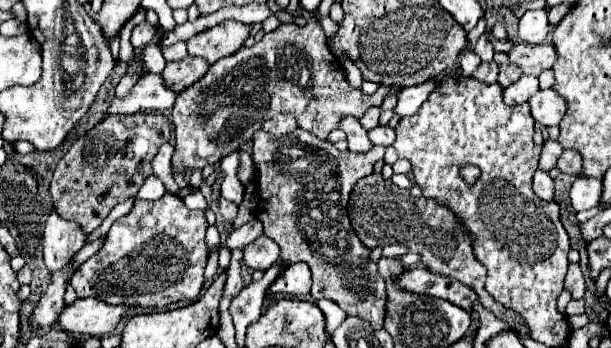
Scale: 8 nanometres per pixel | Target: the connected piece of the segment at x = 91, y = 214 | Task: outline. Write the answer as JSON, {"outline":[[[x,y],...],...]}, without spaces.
{"outline":[[[160,113],[114,115],[102,119],[84,137],[76,139],[60,159],[52,183],[50,199],[60,217],[78,221],[90,235],[108,213],[128,197],[136,197],[144,179],[152,175],[152,157],[170,139],[170,121]]]}

